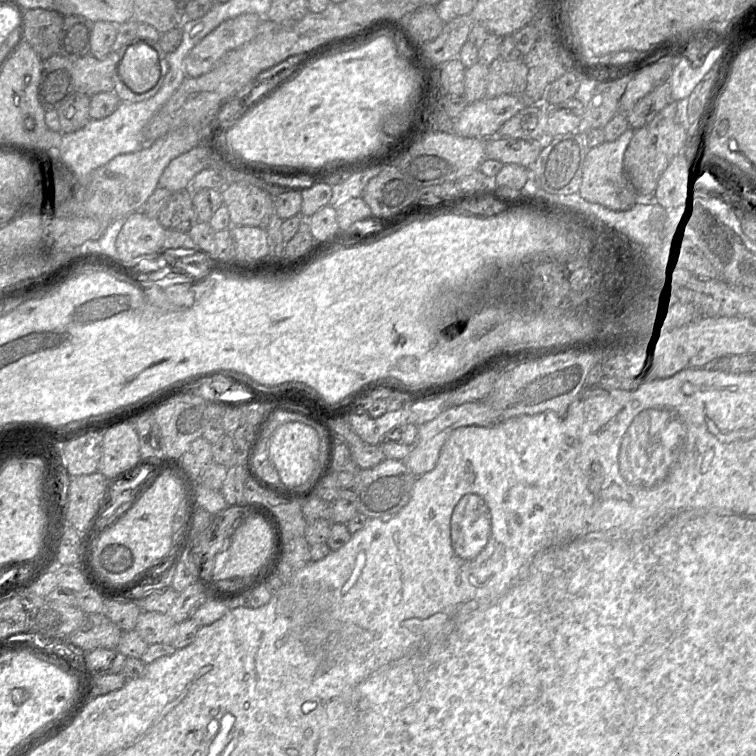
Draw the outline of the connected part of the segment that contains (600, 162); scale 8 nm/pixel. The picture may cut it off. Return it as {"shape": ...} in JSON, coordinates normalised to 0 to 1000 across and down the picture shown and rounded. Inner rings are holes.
{"shape":[[[831,168],[815,184],[778,197],[771,214],[771,234],[765,254],[770,262],[810,278],[828,278],[847,263],[854,263],[854,261],[847,261],[847,257],[836,247],[824,214],[825,200],[837,173],[835,168]]]}

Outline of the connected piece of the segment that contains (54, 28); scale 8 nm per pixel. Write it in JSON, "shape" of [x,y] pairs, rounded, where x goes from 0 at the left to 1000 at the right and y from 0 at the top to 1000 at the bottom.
{"shape":[[[36,12],[32,56],[37,57],[56,78],[77,71],[85,21],[61,12]]]}

